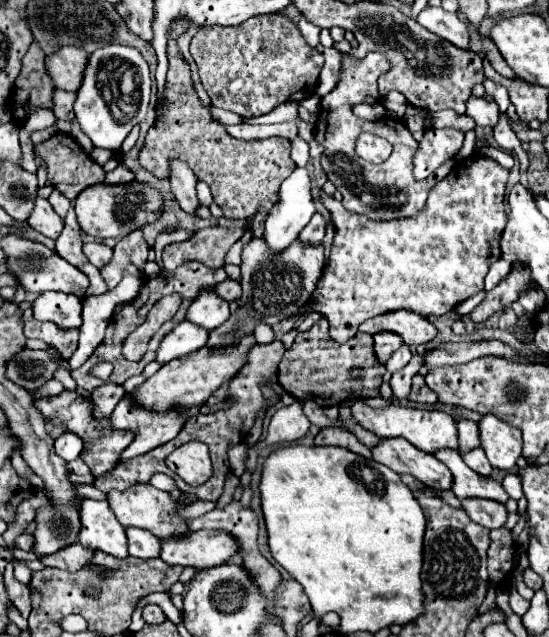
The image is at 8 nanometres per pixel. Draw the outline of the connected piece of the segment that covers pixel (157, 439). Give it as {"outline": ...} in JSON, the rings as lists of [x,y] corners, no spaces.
{"outline":[[[122,398],[114,412],[110,414],[110,422],[118,430],[132,430],[136,432],[134,442],[122,452],[122,460],[140,456],[158,448],[160,444],[170,442],[178,436],[180,428],[186,424],[182,418],[186,410],[168,410],[168,412],[152,412],[130,400]]]}

